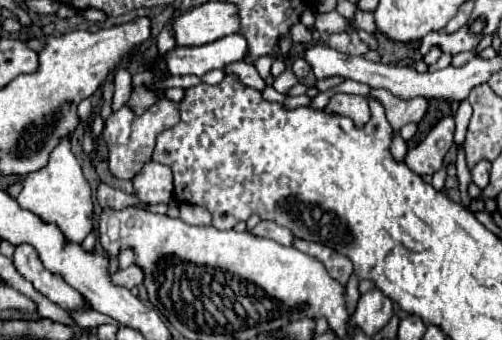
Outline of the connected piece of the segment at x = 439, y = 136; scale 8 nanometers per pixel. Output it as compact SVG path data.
M454 116L442 118L430 132L428 138L422 140L418 146L410 148L404 156L404 162L416 174L434 174L440 170L444 154L454 142Z

